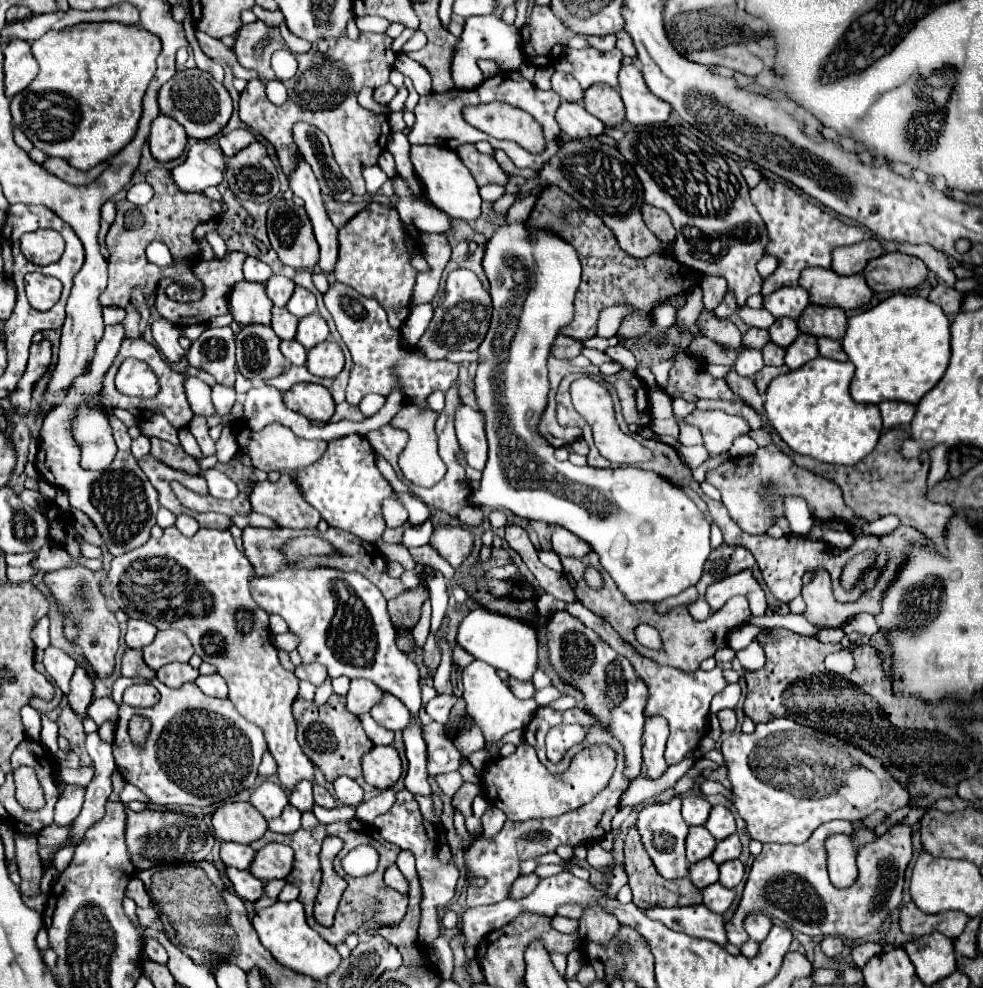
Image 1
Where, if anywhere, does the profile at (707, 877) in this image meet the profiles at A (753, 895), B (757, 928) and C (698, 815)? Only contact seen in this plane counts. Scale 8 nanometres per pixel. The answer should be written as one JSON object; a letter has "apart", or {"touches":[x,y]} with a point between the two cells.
{"A":"apart","B":"apart","C":"apart"}

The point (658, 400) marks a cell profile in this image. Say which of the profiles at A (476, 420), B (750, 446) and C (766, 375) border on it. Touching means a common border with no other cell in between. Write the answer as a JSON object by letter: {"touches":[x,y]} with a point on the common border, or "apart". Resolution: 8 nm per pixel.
{"A":"apart","B":"apart","C":"apart"}

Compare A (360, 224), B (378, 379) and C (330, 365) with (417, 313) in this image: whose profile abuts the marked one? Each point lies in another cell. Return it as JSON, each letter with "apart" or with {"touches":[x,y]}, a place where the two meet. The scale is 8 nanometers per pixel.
{"A":{"touches":[407,317]},"B":{"touches":[402,341]},"C":"apart"}

